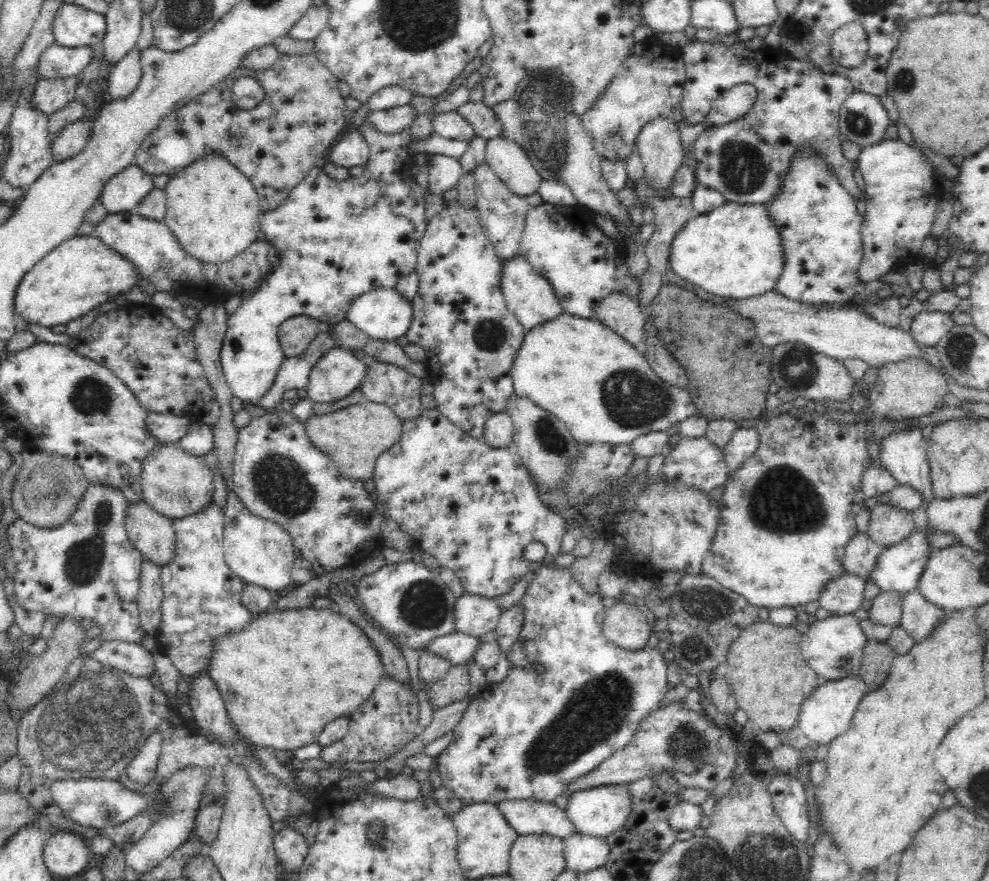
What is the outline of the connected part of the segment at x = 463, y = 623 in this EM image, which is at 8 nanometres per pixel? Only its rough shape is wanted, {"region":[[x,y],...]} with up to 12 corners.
{"region":[[457,598],[454,630],[474,637],[496,629],[493,599]]}

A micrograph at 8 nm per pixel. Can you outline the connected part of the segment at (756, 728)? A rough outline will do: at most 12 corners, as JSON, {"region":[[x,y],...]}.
{"region":[[746,626],[720,667],[744,739],[788,730],[822,679],[796,628]]}

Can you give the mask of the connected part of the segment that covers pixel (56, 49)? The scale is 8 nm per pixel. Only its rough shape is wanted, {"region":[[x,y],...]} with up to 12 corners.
{"region":[[53,43],[39,56],[39,80],[76,77],[95,55],[90,46]]}

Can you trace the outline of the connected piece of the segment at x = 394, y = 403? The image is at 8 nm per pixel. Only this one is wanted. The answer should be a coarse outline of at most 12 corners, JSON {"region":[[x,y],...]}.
{"region":[[372,360],[361,387],[404,424],[424,410],[421,379]]}

